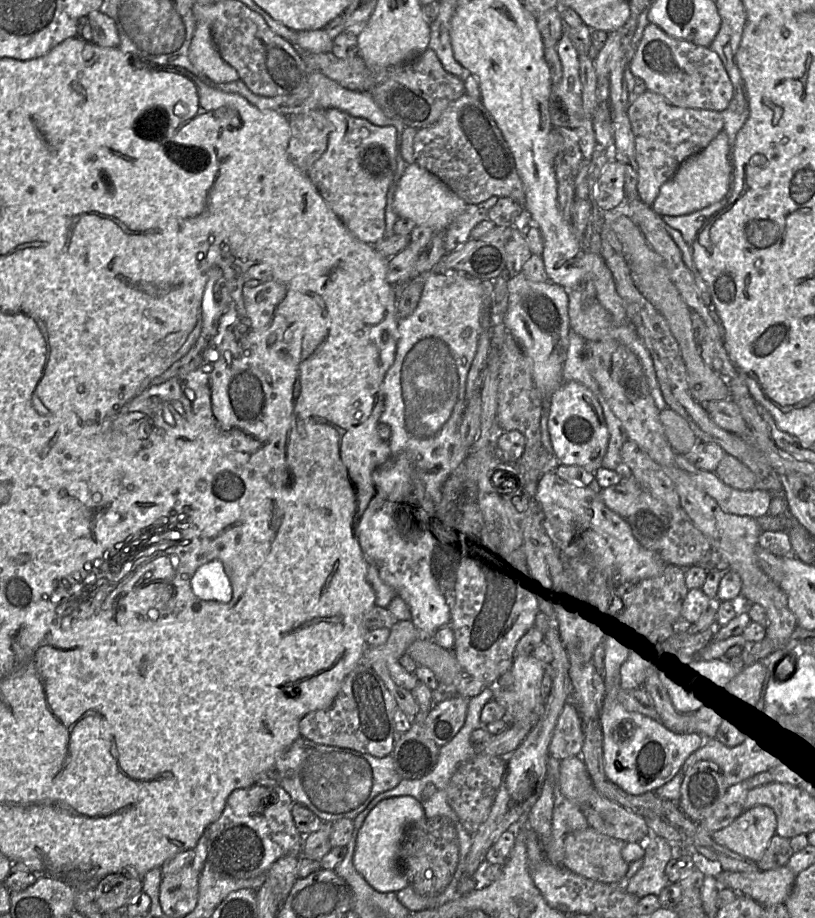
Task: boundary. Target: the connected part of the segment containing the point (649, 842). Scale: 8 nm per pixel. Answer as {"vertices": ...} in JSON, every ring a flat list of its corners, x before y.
{"vertices":[[648,831,644,851,642,867,625,881,627,892,639,899,649,894,659,896,662,889,670,884,665,875,665,866,672,858,670,843,661,836,651,835]]}

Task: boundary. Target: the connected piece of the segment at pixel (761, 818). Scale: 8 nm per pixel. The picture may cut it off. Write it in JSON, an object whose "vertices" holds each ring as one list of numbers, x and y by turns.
{"vertices":[[763,805,745,810,729,825,714,832,712,839,752,861,759,861,771,838,776,834,774,811]]}

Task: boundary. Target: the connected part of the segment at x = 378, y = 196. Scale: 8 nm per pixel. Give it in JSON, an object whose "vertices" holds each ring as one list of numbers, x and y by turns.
{"vertices":[[328,108,325,112,330,123,328,145,307,175,346,228,360,241,373,245,385,237,387,192,397,169,396,129,390,125,372,124,367,119,352,116,336,108]]}

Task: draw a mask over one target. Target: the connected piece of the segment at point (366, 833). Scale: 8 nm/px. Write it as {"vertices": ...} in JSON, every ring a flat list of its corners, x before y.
{"vertices":[[411,796,385,799,367,815,357,835,353,865,374,890,381,893,397,893,409,884,399,866,398,857,407,828,422,819,425,819,423,808]]}

